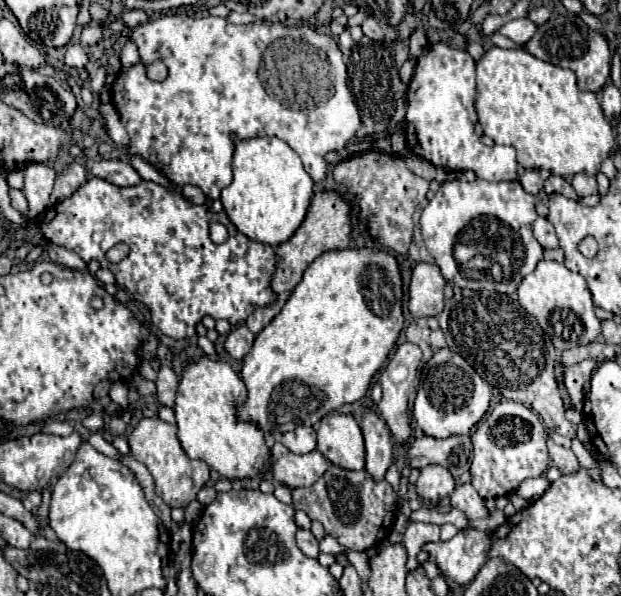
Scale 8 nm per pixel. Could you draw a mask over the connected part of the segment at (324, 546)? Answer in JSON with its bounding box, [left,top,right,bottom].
[320,534,346,556]

